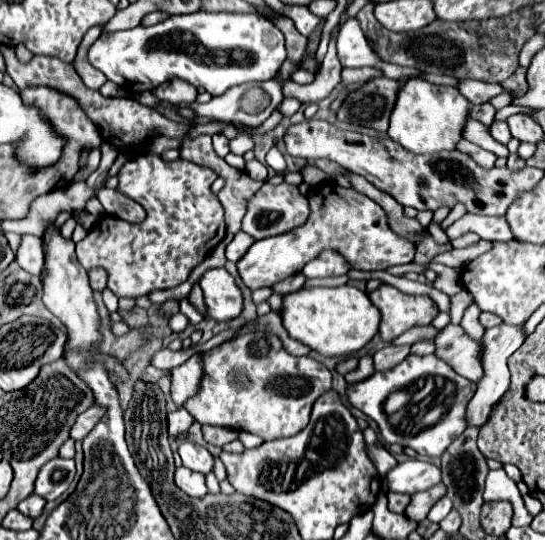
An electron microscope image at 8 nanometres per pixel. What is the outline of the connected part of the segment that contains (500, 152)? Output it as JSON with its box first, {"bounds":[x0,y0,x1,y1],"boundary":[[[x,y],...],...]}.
{"bounds":[461,116,509,156],"boundary":[[[467,116],[467,120],[465,120],[461,136],[463,136],[465,140],[469,140],[469,142],[473,142],[473,144],[489,150],[489,152],[493,152],[495,156],[507,156],[507,154],[509,154],[507,146],[501,144],[501,142],[497,142],[497,140],[491,136],[489,126],[473,120],[471,116]]]}

